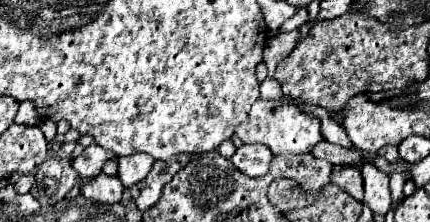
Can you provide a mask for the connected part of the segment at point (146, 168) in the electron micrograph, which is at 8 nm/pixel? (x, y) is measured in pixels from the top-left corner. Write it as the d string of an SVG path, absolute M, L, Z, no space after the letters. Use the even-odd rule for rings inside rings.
M130 155L130 157L120 157L118 159L118 177L122 179L122 183L126 187L132 187L136 183L140 183L152 169L154 159L150 155Z

